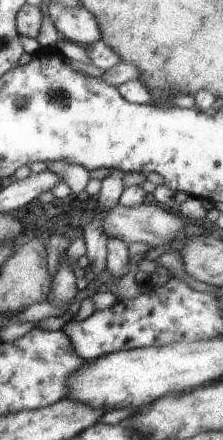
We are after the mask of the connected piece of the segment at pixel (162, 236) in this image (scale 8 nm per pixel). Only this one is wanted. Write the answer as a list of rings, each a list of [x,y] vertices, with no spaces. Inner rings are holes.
[[[118,202],[103,214],[102,226],[108,237],[123,240],[127,245],[133,242],[146,242],[146,244],[151,244],[151,248],[153,248],[176,237],[185,226],[178,216],[164,209],[165,208],[158,203],[142,203],[138,206],[127,207]]]

